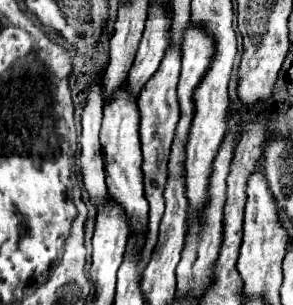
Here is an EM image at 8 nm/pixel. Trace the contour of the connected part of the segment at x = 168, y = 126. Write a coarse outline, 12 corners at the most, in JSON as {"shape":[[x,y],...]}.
{"shape":[[180,49],[142,87],[142,171],[150,203],[140,273],[164,213],[168,155],[180,107]]}

